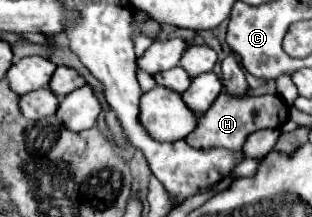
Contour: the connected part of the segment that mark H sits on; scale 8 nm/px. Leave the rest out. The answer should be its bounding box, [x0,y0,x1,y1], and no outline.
[184,91,288,151]

